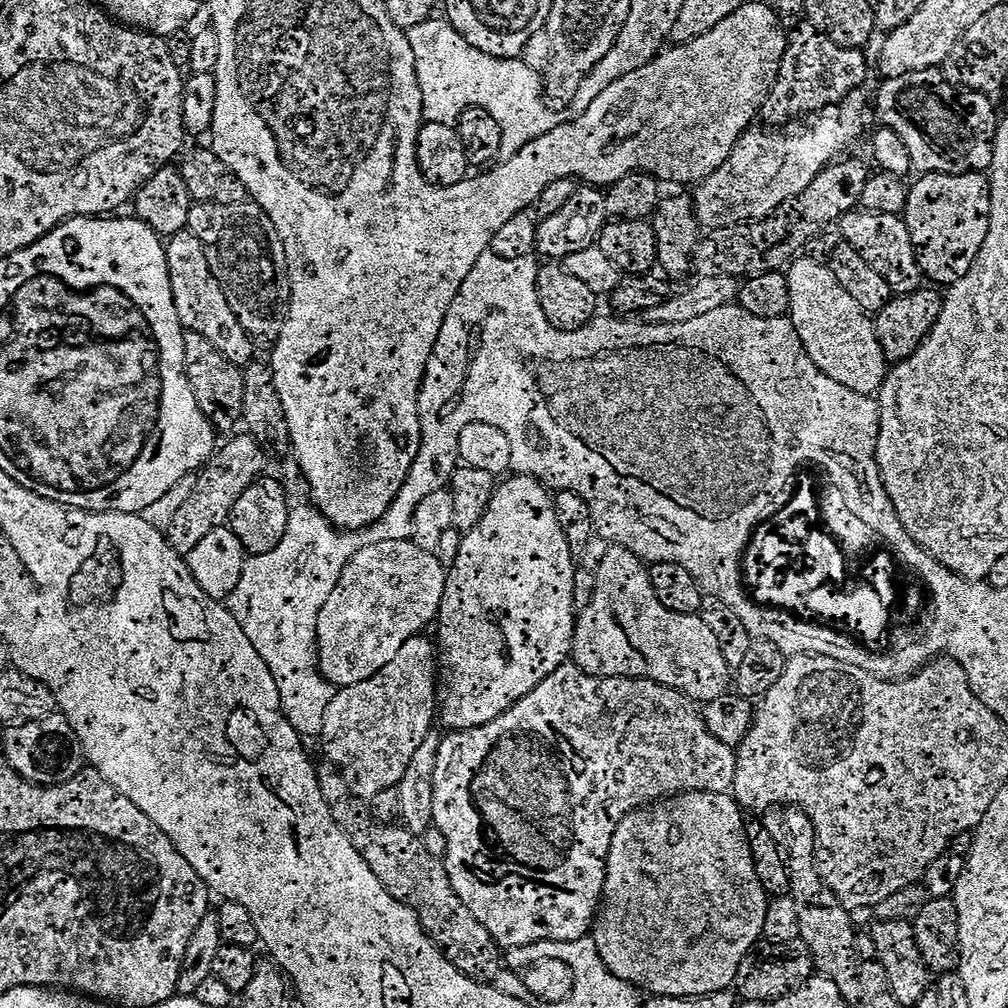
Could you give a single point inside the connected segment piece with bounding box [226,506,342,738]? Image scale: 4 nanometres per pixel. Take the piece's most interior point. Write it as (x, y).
(279, 593)

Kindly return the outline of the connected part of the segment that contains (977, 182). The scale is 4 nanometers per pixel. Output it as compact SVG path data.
M964 170L959 174L930 172L921 177L916 185L908 188L908 203L902 217L908 227L908 237L916 248L921 273L927 279L929 276L933 285L951 286L972 269L988 233L988 178L976 170Z

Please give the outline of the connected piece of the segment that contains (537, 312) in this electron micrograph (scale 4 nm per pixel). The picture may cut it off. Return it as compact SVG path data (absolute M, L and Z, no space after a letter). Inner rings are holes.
M486 254L476 260L476 265L468 272L468 277L460 284L456 297L448 309L443 309L438 331L430 344L430 351L424 364L424 375L428 378L428 388L440 388L440 384L448 384L448 392L456 392L456 388L468 388L468 412L478 418L477 424L498 426L510 442L511 471L521 476L532 476L541 484L552 490L573 492L584 497L590 509L590 520L595 531L601 537L617 536L615 545L628 548L635 556L645 562L661 564L670 562L690 570L696 583L703 586L711 595L722 602L727 600L744 600L736 589L736 548L742 542L745 525L732 520L743 508L748 508L760 501L762 494L767 494L771 488L778 486L788 476L792 464L800 460L800 448L804 444L816 444L820 448L820 440L816 440L816 424L824 424L824 436L832 436L836 428L844 432L844 436L856 436L856 448L852 448L852 456L840 456L840 464L844 460L856 460L856 464L876 468L876 435L880 429L880 410L877 401L872 396L863 396L846 386L839 384L834 378L828 378L814 366L814 362L806 354L792 321L784 316L755 316L739 306L716 306L706 312L682 322L668 324L650 324L638 322L636 318L620 316L597 315L591 318L583 327L574 331L564 332L553 326L540 308L536 298L536 281L531 271L527 272L519 259L507 260L505 257ZM464 348L484 348L484 352L464 352ZM524 348L536 348L536 356L552 358L552 360L596 360L596 378L584 380L584 398L580 404L562 404L558 410L546 410L544 406L526 404L526 386L524 386L524 366L526 352ZM460 368L464 368L464 384L460 384ZM792 424L812 424L812 440L808 440L808 428L796 428L796 440L792 440Z

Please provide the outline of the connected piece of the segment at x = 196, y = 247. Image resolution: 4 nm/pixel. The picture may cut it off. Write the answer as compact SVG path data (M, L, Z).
M190 231L179 232L167 237L164 257L168 263L170 286L181 328L194 334L202 334L202 338L210 342L214 340L216 320L220 320L220 332L226 336L226 330L237 324L232 322L236 315L234 310L230 310L230 304L226 302L226 294L222 294L222 286L216 281L206 262L206 250L202 242L198 242L198 238Z

